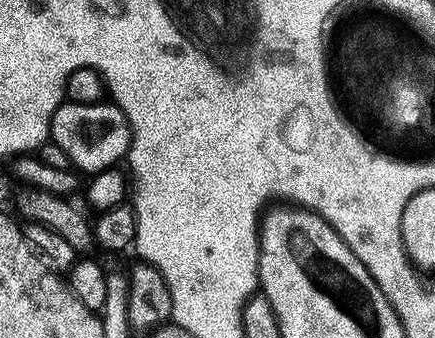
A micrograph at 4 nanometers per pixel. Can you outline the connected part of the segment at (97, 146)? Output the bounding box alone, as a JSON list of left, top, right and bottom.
[51,101,132,176]

